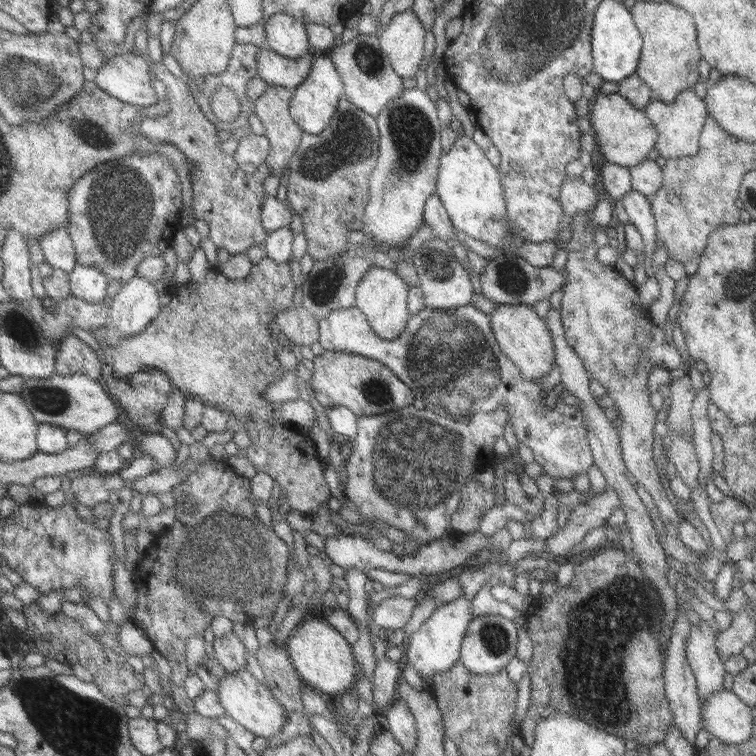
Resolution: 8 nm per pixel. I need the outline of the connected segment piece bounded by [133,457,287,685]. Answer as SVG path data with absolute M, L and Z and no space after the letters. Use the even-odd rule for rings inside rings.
M216 457L213 460L205 460L203 464L199 464L199 466L195 468L195 472L191 472L191 474L187 475L183 484L177 484L173 489L175 489L176 496L176 521L164 534L154 535L151 545L147 549L149 552L149 554L145 556L147 560L145 560L145 562L141 564L141 568L139 568L139 572L143 572L147 578L145 578L145 576L139 576L139 586L141 586L141 588L137 590L138 603L133 609L133 621L144 628L145 633L149 636L149 639L152 640L155 649L168 660L169 664L171 663L173 678L177 676L177 680L184 685L187 677L193 674L189 671L187 660L185 660L189 638L196 635L203 636L210 628L210 624L213 622L215 616L226 617L232 623L247 625L247 618L268 618L277 610L279 596L281 596L281 588L283 588L283 584L286 584L285 562L287 562L287 546L277 538L277 534L275 534L273 529L269 529L257 517L257 510L255 509L255 505L253 505L253 499L251 499L251 479L237 474L224 458L219 459ZM185 498L193 498L193 500L197 502L197 506L199 507L197 507L195 513L187 513L187 511L185 511L185 503L183 503L185 502Z

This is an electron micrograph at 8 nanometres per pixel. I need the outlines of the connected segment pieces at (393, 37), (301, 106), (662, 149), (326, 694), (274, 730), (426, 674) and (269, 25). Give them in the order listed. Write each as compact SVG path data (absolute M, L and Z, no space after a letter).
M407 9L393 15L383 27L383 30L381 30L379 36L377 36L381 52L388 58L389 64L397 76L409 78L419 68L423 53L425 31L419 19L413 14L413 11Z
M318 54L311 62L311 72L301 81L301 84L292 89L293 102L288 102L288 110L293 110L293 118L297 118L297 126L301 126L304 134L313 136L320 134L332 119L333 110L339 104L343 86L337 78L339 72L332 64L332 60L324 54Z
M693 89L681 91L670 103L652 98L642 111L655 130L654 150L661 158L685 158L697 153L698 138L708 113L705 103Z
M306 616L302 619L284 648L298 678L324 698L335 699L356 683L359 675L350 645L321 617Z
M224 672L220 681L218 694L218 706L239 725L248 729L253 735L268 740L276 736L285 724L288 712L277 702L272 690L265 683L257 681L255 676L248 672Z
M460 596L452 602L438 605L433 614L413 634L407 635L403 645L404 657L402 663L409 663L417 672L417 675L426 680L437 673L447 671L458 661L460 643L471 620L470 600L467 598Z
M277 13L263 25L267 34L266 48L290 59L301 57L307 52L309 46L303 23L292 15Z

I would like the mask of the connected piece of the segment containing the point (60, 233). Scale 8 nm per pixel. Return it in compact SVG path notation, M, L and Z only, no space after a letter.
M66 226L49 231L47 235L43 236L39 245L45 262L51 265L53 270L63 270L70 274L77 266L74 242Z

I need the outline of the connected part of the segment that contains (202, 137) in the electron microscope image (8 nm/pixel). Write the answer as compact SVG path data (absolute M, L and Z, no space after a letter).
M153 62L151 64L155 78L163 81L167 85L167 98L169 100L170 110L165 116L145 118L139 125L140 132L149 140L149 142L170 143L181 155L184 155L192 167L190 174L193 190L193 214L195 218L204 220L210 227L210 239L217 245L220 250L227 250L231 255L246 253L249 248L264 244L270 233L262 222L261 209L266 198L263 190L263 181L269 178L270 169L266 162L260 166L260 170L253 175L246 174L235 162L233 155L227 152L221 152L219 134L217 128L212 124L212 118L203 113L199 102L193 98L185 78L175 78L165 67L163 62Z

